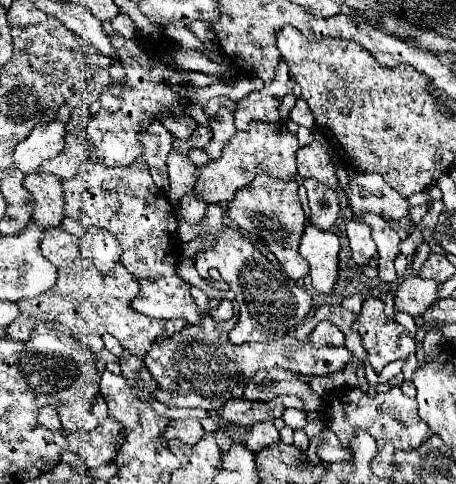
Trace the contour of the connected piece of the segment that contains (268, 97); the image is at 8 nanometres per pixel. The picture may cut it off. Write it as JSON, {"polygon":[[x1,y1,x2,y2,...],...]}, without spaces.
{"polygon":[[285,61,279,63,277,75,263,89,253,91,243,101,239,101,235,111,235,127,237,131,245,131,253,119,265,123,277,123,281,119,279,105,281,99,289,93,295,93,295,81,289,73,289,65]]}

